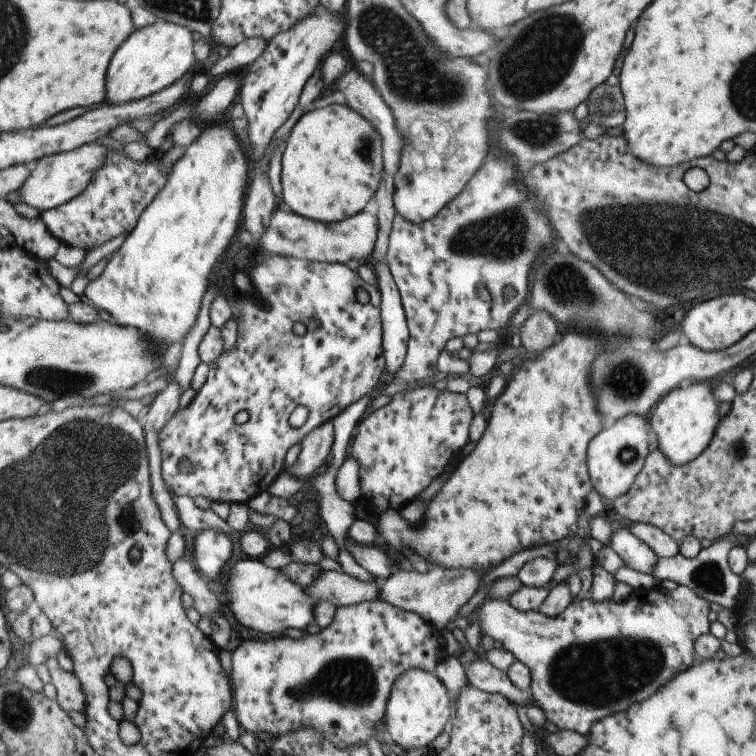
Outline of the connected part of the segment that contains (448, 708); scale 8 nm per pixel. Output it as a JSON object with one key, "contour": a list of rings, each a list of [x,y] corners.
{"contour":[[[425,669],[408,670],[398,678],[388,702],[386,738],[407,751],[428,747],[441,732],[449,730],[453,714],[450,689],[436,673]]]}

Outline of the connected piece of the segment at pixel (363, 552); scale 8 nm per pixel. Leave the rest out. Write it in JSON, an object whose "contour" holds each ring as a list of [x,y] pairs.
{"contour":[[[349,532],[339,538],[337,543],[340,551],[349,550],[357,564],[373,573],[377,580],[389,578],[393,574],[391,562],[383,550],[379,550],[375,546],[363,546],[355,541],[351,542],[351,539]]]}

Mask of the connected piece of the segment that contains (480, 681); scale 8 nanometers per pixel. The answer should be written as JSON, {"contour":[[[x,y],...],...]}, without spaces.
{"contour":[[[477,659],[467,670],[469,684],[479,690],[505,695],[511,702],[527,708],[529,705],[537,705],[531,692],[517,688],[517,685],[507,676],[503,670],[495,668],[493,664],[482,659]]]}

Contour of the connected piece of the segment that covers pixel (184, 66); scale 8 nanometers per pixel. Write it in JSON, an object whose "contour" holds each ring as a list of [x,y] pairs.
{"contour":[[[158,20],[154,25],[137,29],[119,47],[115,60],[111,62],[105,104],[122,105],[145,99],[179,82],[185,75],[193,74],[193,67],[198,62],[193,44],[193,31],[172,22]]]}

